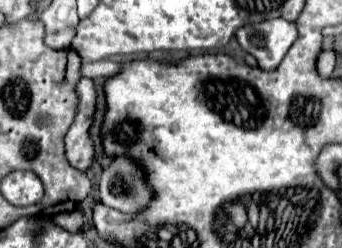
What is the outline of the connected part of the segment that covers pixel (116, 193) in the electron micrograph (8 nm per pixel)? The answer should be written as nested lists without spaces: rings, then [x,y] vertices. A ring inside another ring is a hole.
[[[114,158],[110,166],[102,170],[100,200],[122,212],[144,208],[150,200],[150,190],[146,188],[140,168],[132,160]]]

